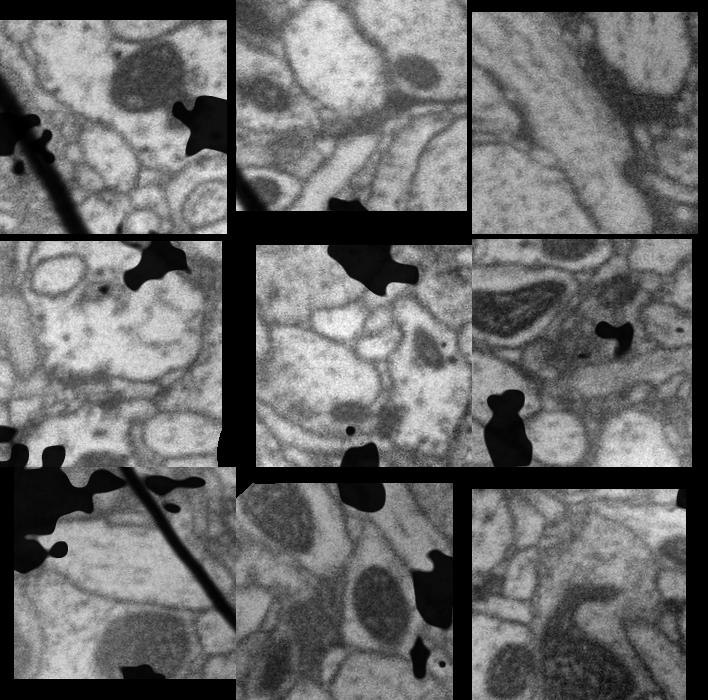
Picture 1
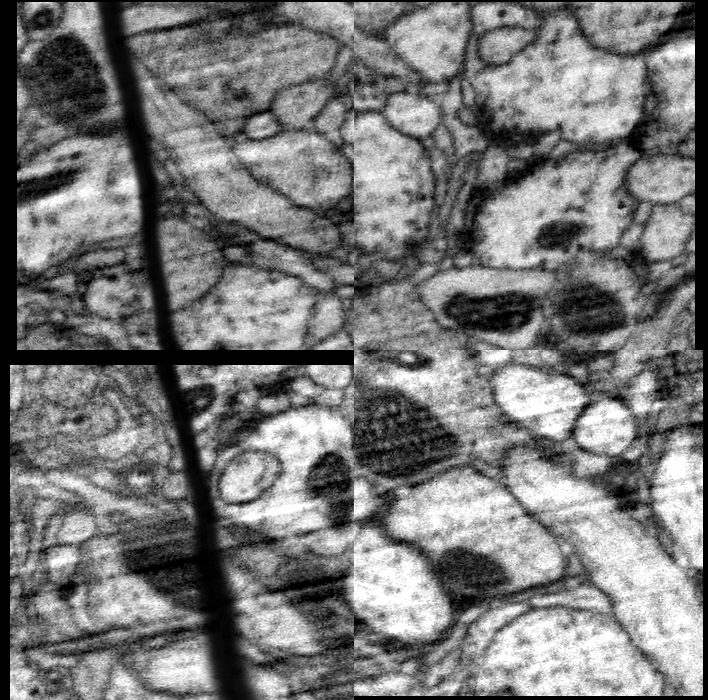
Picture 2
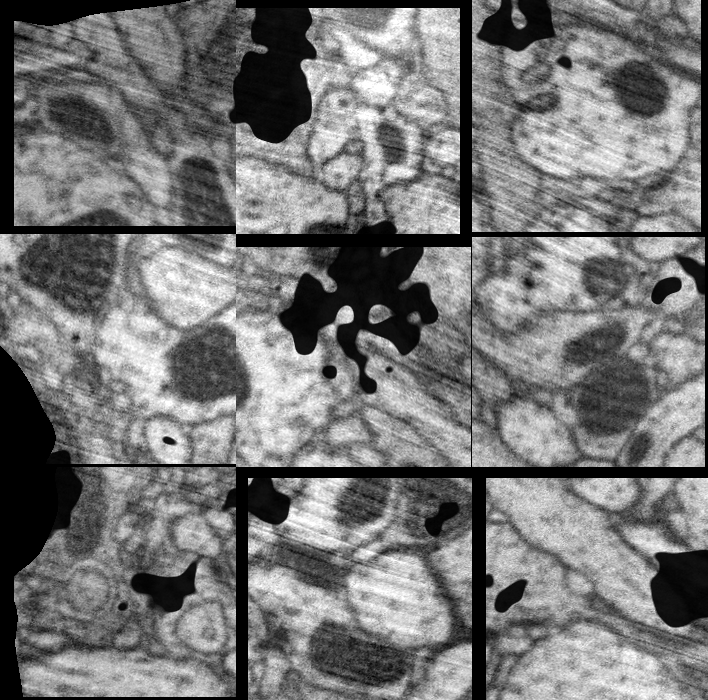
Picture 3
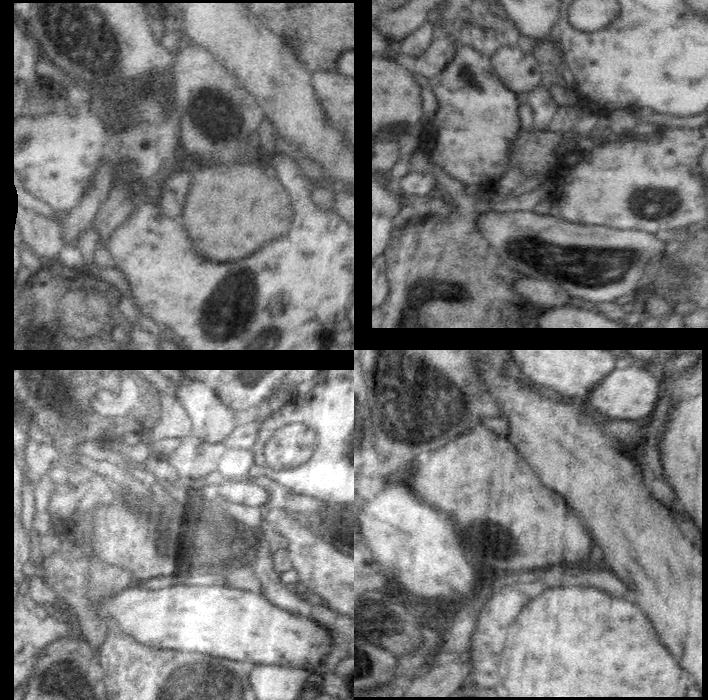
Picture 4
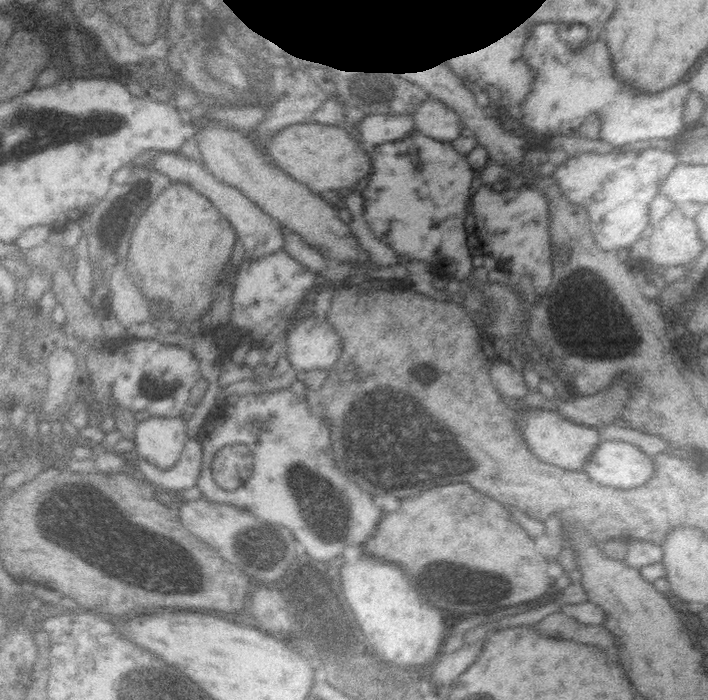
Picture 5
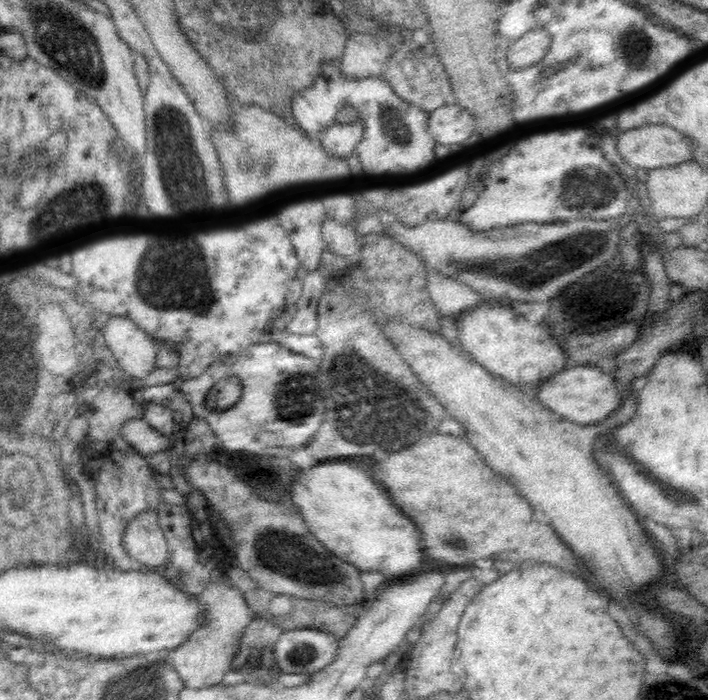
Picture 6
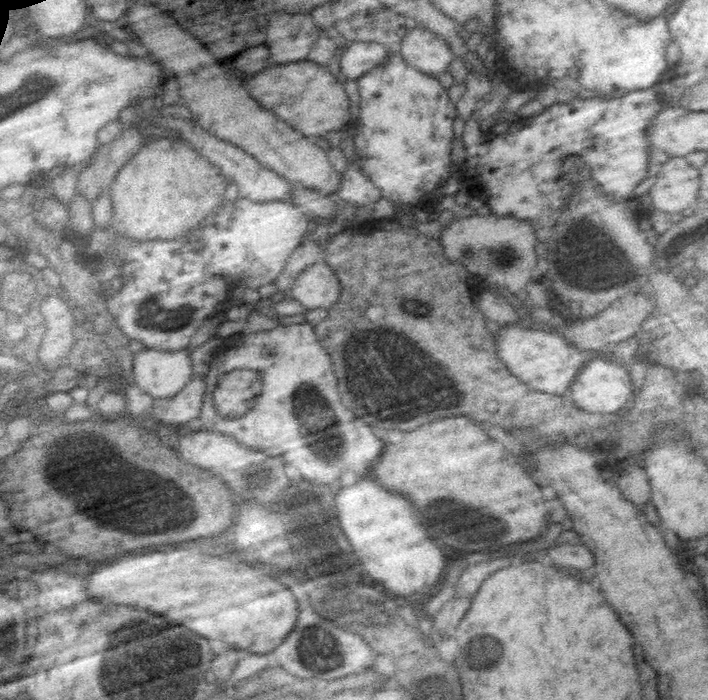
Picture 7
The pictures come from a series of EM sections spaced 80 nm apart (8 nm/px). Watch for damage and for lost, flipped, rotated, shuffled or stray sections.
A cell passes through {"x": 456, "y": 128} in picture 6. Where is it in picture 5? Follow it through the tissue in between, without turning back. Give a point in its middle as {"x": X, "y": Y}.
{"x": 435, "y": 119}

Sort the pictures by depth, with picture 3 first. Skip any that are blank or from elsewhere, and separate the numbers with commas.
3, 6, 1, 4, 2, 7, 5

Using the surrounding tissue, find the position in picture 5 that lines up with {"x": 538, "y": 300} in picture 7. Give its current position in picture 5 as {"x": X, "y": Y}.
{"x": 541, "y": 366}

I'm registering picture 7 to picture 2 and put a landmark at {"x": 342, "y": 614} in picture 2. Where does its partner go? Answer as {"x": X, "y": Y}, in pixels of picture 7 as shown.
{"x": 329, "y": 535}

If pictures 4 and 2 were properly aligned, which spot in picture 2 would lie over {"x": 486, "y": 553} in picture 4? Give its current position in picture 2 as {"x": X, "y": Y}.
{"x": 461, "y": 582}

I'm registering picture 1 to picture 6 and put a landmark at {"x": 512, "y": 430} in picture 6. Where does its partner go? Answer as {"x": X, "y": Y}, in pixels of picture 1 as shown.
{"x": 472, "y": 459}

